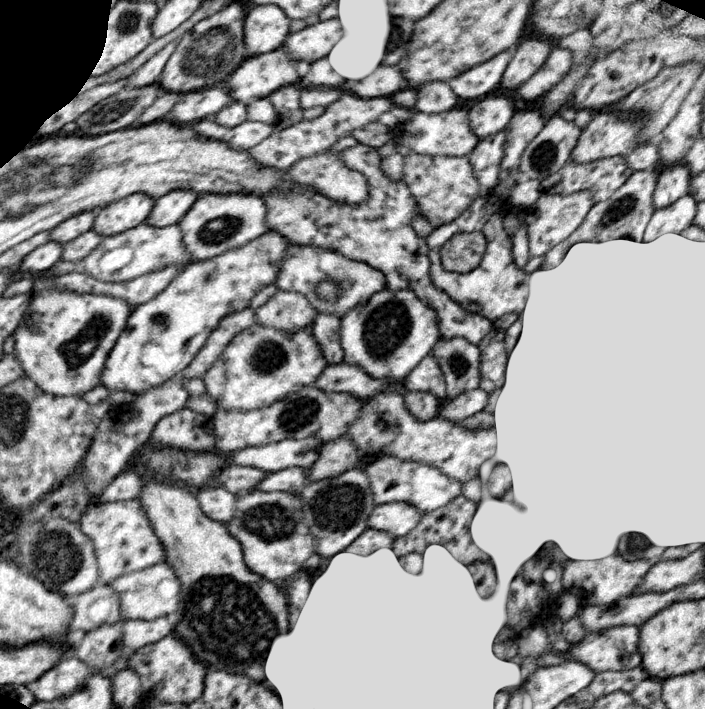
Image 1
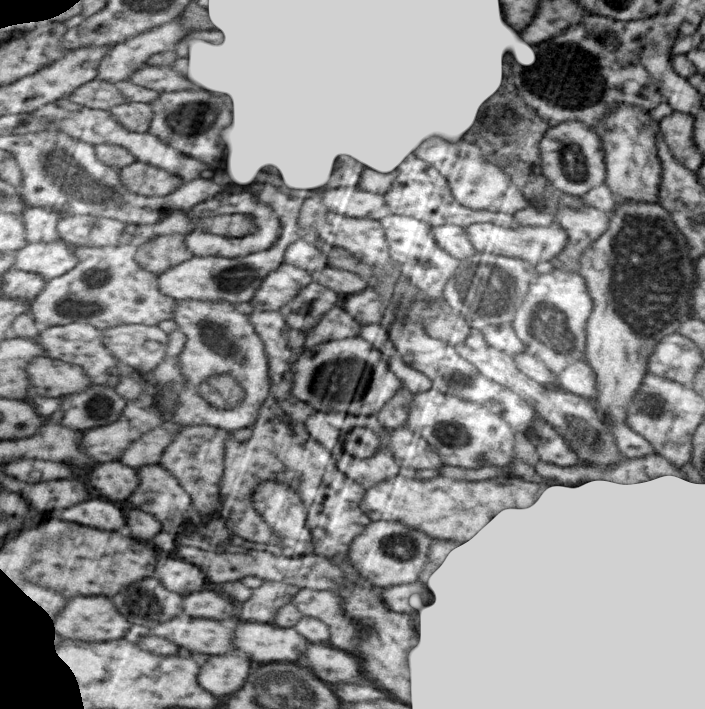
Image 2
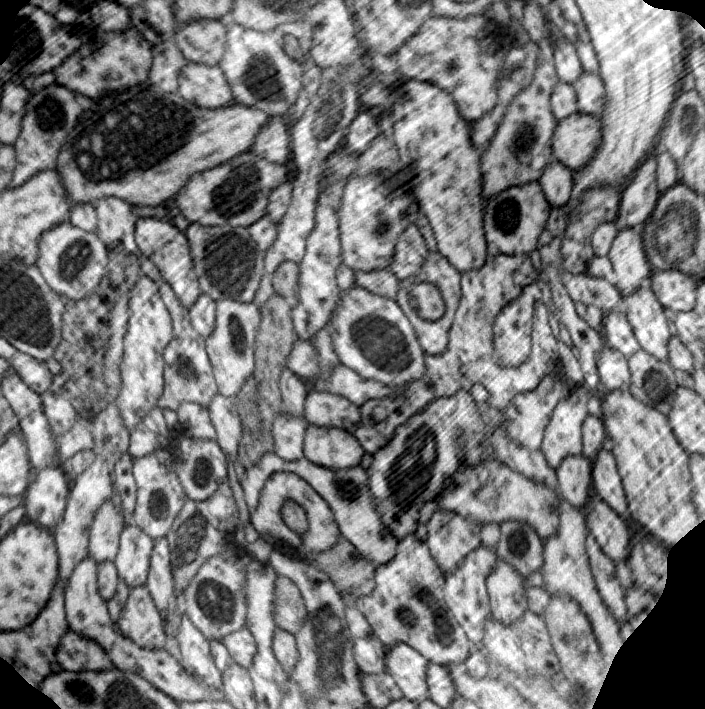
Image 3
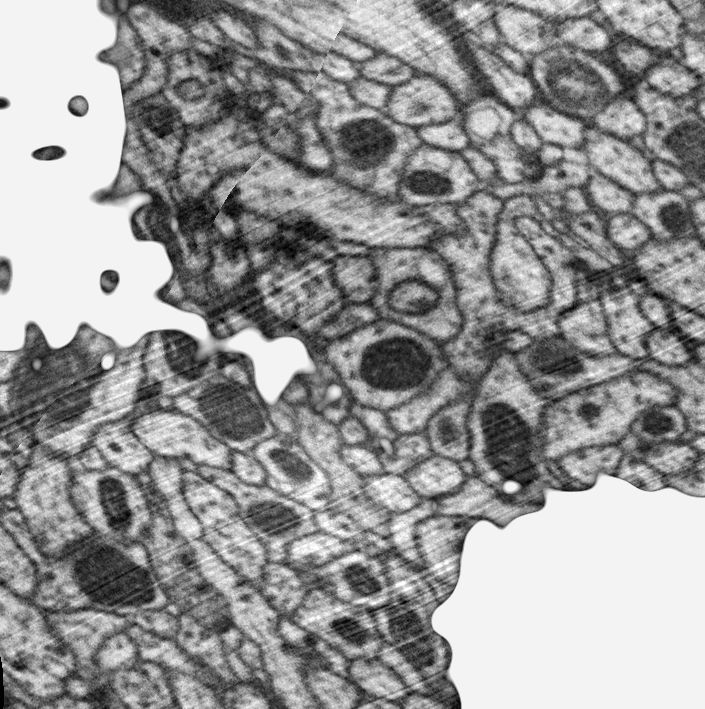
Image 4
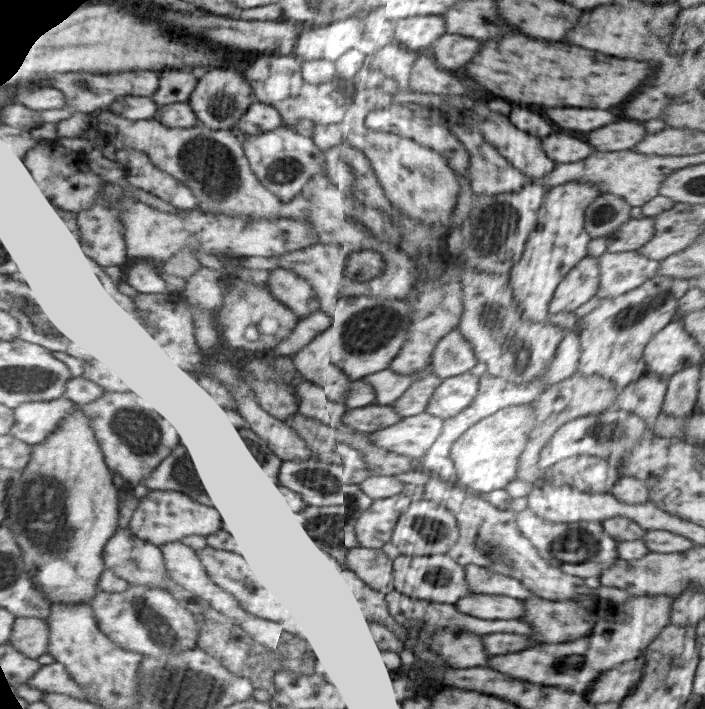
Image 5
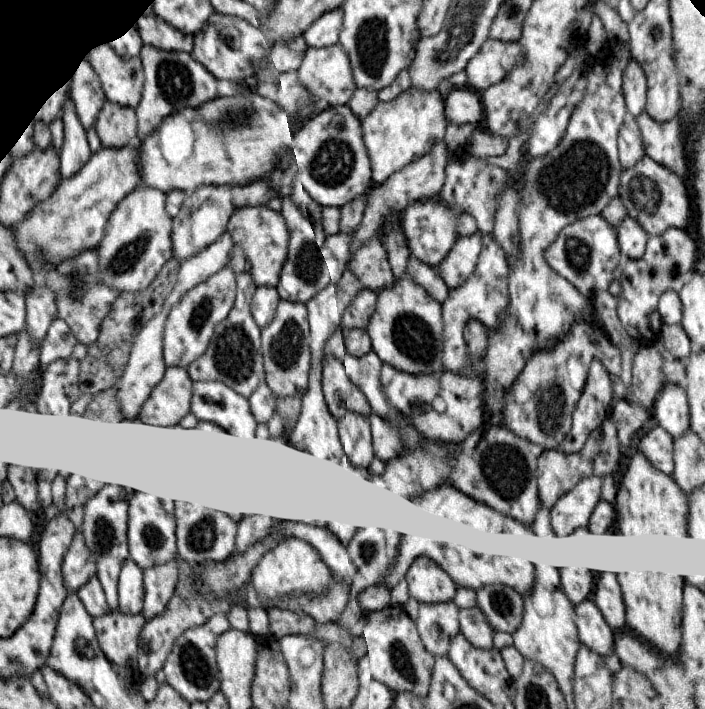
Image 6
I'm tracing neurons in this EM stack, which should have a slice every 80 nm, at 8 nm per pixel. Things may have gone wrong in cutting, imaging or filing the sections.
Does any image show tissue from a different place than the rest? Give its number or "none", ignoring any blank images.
none

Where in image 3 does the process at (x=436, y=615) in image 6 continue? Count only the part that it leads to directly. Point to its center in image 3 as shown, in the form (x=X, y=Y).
(x=465, y=593)

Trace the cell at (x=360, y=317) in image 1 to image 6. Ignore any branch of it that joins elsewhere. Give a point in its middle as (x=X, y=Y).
(x=407, y=329)

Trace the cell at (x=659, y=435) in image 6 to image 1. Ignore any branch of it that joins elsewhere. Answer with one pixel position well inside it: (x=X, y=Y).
(x=377, y=79)

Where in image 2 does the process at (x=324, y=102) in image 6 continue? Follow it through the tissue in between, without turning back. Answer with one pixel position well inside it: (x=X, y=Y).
(x=676, y=357)

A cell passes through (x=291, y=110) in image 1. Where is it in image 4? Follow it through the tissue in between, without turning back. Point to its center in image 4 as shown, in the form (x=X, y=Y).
(x=554, y=179)

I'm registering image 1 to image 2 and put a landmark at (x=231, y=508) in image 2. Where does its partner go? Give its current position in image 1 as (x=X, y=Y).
(x=380, y=164)

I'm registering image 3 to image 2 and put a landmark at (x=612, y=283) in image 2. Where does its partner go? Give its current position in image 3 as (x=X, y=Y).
(x=160, y=165)

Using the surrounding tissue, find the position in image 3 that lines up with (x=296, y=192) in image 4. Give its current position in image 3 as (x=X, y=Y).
(x=440, y=145)

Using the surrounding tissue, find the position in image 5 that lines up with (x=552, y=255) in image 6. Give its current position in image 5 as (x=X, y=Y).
(x=286, y=197)

